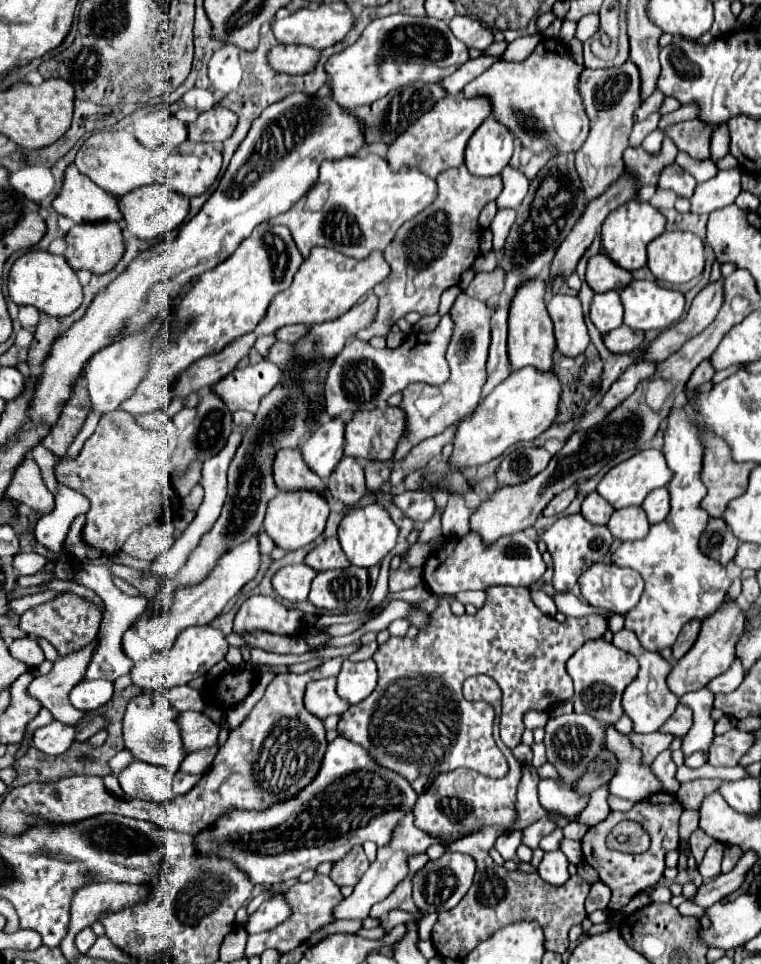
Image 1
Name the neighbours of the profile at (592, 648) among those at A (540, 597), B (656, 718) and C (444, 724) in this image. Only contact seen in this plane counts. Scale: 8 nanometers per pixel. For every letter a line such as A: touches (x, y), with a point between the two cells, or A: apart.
A: apart
B: touches (635, 675)
C: touches (570, 657)

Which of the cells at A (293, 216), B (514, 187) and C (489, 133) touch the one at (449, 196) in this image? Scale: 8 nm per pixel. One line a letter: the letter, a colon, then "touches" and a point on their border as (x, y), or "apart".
A: touches (415, 215)
B: touches (501, 187)
C: touches (478, 175)

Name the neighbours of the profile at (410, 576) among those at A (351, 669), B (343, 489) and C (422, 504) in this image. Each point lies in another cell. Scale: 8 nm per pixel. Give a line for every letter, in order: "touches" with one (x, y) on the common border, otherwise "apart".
A: apart
B: apart
C: apart

